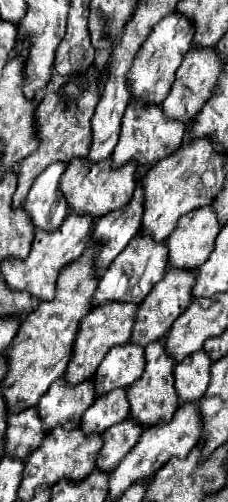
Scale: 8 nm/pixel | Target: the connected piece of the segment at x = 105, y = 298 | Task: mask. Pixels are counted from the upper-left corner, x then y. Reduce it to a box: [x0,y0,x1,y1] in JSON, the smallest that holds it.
[92,236,168,308]

